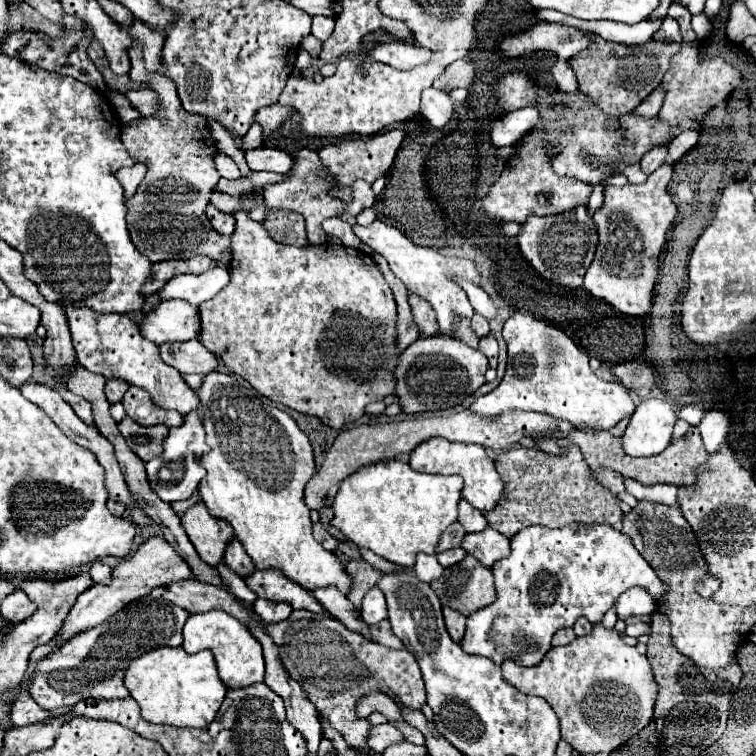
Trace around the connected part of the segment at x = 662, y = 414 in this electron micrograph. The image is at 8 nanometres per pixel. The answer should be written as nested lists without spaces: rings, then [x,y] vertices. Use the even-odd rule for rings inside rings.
[[[659,398],[643,400],[633,412],[623,434],[623,450],[629,456],[653,456],[669,446],[677,412],[671,402]]]

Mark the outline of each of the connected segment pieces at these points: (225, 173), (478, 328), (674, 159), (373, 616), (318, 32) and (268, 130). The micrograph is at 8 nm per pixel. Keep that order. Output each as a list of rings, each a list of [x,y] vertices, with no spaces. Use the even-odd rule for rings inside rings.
[[[219,152],[215,156],[215,166],[217,166],[217,170],[219,170],[219,174],[223,178],[229,178],[229,180],[239,180],[241,178],[241,172],[239,172],[237,164],[227,154],[223,154],[223,152]]]
[[[473,314],[473,318],[471,318],[471,328],[473,328],[473,332],[475,332],[479,338],[483,338],[483,336],[489,334],[489,322],[487,322],[481,314]]]
[[[685,130],[685,132],[681,132],[681,134],[669,144],[669,154],[667,154],[667,158],[665,158],[663,164],[675,166],[675,164],[697,144],[697,140],[699,140],[699,134],[697,134],[695,130]]]
[[[375,586],[373,590],[369,590],[363,598],[363,606],[361,606],[361,616],[363,620],[371,626],[377,624],[381,620],[387,618],[387,604],[385,604],[385,596],[383,592]]]
[[[315,16],[312,18],[311,34],[319,40],[327,40],[335,27],[335,19],[326,16]]]
[[[271,104],[261,108],[255,114],[255,122],[263,128],[263,140],[275,136],[275,132],[281,128],[281,124],[291,116],[291,108],[283,108],[281,104]]]

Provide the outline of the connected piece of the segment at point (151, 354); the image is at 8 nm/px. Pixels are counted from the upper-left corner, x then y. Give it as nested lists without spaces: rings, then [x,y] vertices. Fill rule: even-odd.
[[[63,308],[73,348],[77,352],[77,362],[89,372],[101,374],[105,378],[121,378],[131,386],[139,386],[153,396],[153,402],[165,410],[177,410],[179,414],[189,414],[199,406],[199,396],[195,390],[187,386],[183,376],[167,366],[161,356],[157,344],[145,340],[137,328],[137,324],[125,314],[101,314],[91,308]]]

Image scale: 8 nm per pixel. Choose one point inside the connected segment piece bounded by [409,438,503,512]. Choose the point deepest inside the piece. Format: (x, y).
(482, 489)

